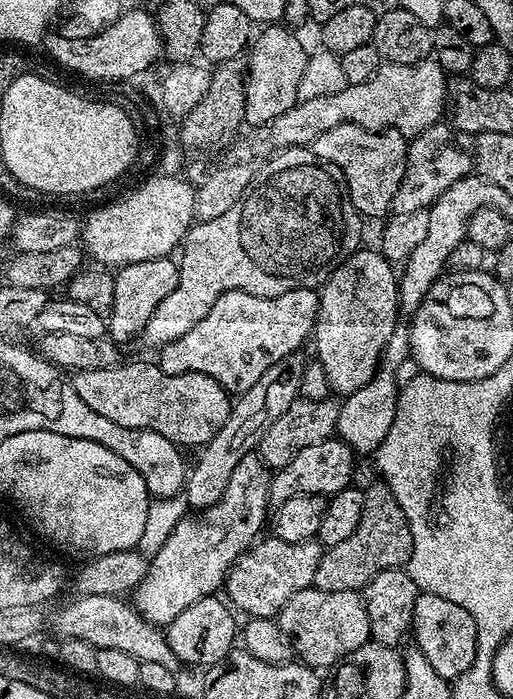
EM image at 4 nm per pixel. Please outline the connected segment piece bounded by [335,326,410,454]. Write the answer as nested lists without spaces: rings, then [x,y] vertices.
[[[397,326],[390,334],[390,342],[386,342],[384,355],[380,358],[380,367],[376,370],[376,377],[370,382],[366,382],[366,386],[362,386],[362,390],[351,392],[349,396],[343,397],[335,435],[347,444],[353,453],[375,453],[382,438],[386,438],[386,433],[390,430],[390,422],[394,422],[398,395],[395,372],[403,366],[404,359],[406,361],[409,359],[408,333],[407,327]]]

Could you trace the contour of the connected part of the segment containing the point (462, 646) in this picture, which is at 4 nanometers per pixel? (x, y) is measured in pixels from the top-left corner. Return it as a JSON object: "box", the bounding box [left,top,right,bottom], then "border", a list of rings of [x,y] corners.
{"box":[411,592,476,682],"border":[[[420,592],[414,602],[414,618],[411,635],[416,635],[415,647],[426,656],[426,661],[437,671],[437,674],[449,682],[457,680],[474,662],[476,653],[476,623],[462,606],[438,598],[438,594]]]}

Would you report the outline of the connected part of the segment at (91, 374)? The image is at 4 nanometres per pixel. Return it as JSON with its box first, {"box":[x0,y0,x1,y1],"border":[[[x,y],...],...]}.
{"box":[70,362,233,446],"border":[[[121,362],[106,370],[73,372],[70,379],[78,398],[82,398],[90,410],[102,414],[102,418],[110,418],[110,422],[118,422],[118,426],[154,430],[177,446],[208,444],[222,429],[233,405],[229,392],[206,374],[187,372],[168,376],[156,362]]]}

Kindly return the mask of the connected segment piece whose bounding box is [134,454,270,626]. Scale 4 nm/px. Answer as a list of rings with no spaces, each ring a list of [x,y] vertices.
[[[259,455],[245,456],[235,467],[226,488],[222,491],[222,496],[213,505],[194,515],[194,518],[192,516],[178,522],[173,533],[166,539],[165,545],[151,557],[148,573],[135,590],[134,607],[142,618],[146,618],[151,624],[166,626],[174,618],[178,618],[178,614],[182,614],[186,606],[194,606],[194,602],[213,595],[217,591],[216,587],[219,584],[221,587],[227,581],[232,563],[257,543],[261,535],[259,532],[263,528],[265,531],[266,519],[270,514],[269,483],[269,469],[265,468],[264,461]]]

